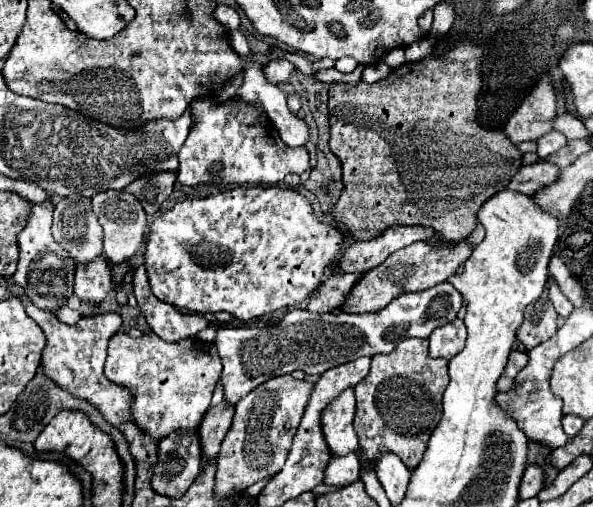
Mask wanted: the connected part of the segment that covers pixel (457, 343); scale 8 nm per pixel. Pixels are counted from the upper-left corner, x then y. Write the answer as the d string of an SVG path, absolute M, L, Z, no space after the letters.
M453 320L441 328L435 328L429 336L429 354L433 358L451 360L459 350L463 350L467 338L467 328L463 320Z

